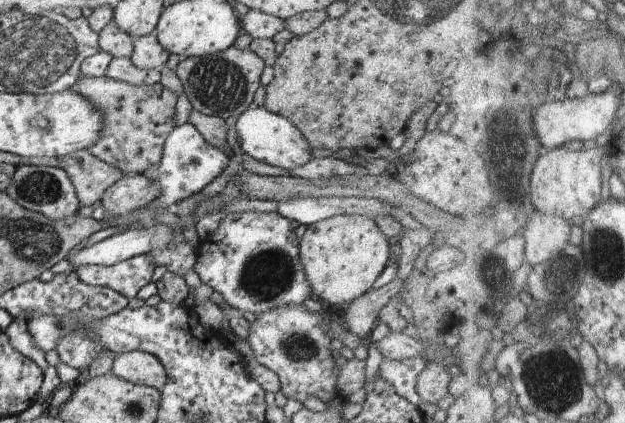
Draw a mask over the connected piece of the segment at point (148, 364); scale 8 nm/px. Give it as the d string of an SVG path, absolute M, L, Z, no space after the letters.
M147 352L117 354L110 373L119 379L141 386L151 386L159 391L167 383L167 371L163 367L163 363Z

